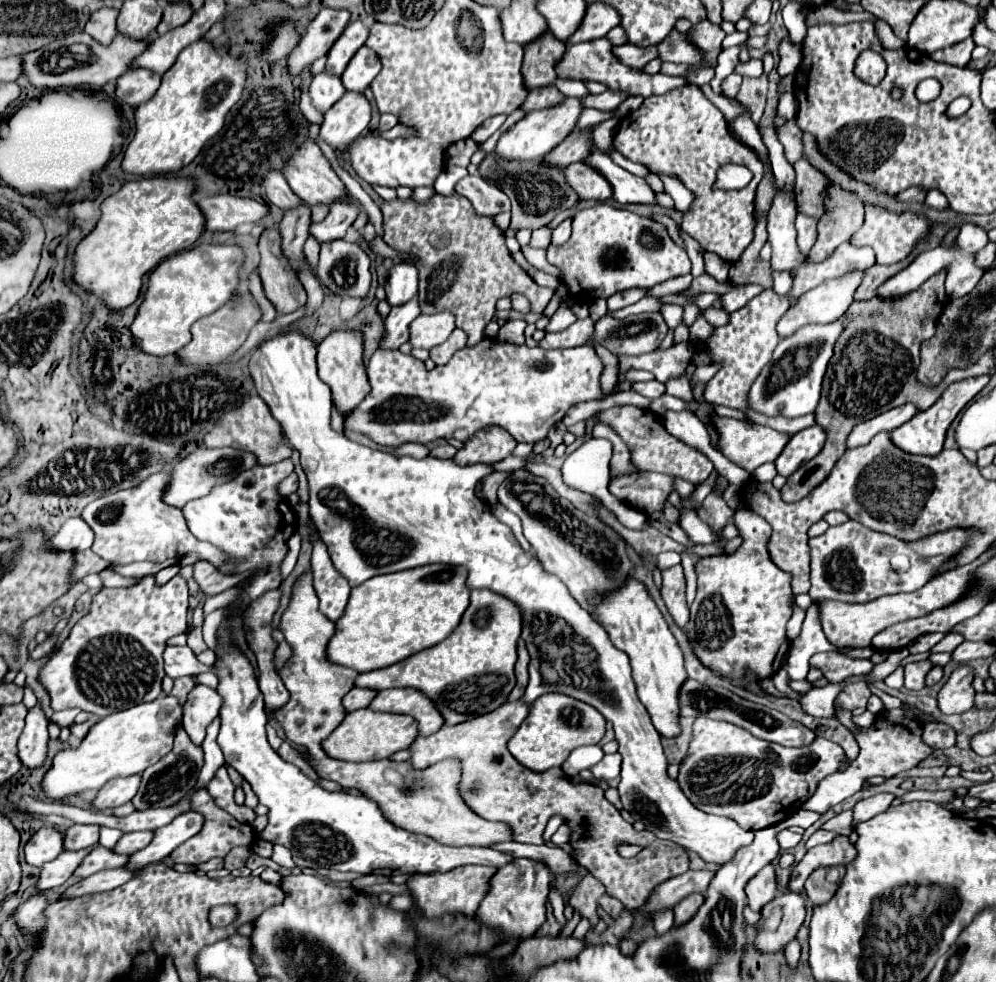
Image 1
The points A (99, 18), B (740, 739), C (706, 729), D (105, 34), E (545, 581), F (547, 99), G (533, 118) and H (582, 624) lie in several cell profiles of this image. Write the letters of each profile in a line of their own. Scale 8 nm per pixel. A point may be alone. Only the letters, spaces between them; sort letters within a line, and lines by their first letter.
A D
B C
E H
F
G

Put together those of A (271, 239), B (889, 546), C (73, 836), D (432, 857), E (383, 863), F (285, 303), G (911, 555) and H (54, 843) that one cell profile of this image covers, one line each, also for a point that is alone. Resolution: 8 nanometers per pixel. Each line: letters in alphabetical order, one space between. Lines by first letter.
A F
B G
C
D E
H

